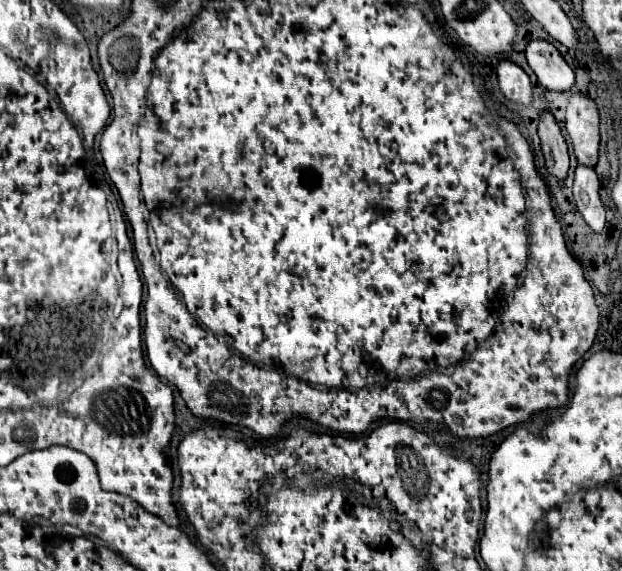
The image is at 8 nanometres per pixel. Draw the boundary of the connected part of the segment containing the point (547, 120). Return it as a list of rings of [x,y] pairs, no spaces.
[[[551,111],[539,113],[539,137],[541,137],[541,149],[545,155],[545,165],[549,173],[555,177],[565,177],[569,169],[569,153],[567,143],[561,135],[561,127],[557,119],[551,115]]]

